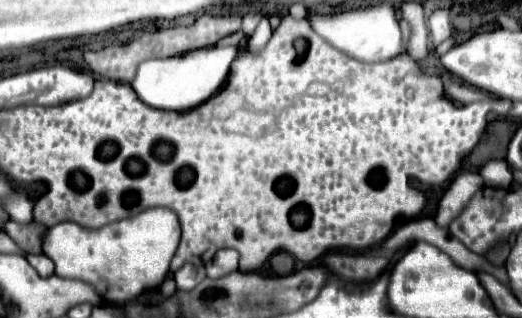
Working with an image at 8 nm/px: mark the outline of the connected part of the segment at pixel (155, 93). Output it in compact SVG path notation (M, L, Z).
M217 44L213 48L199 48L197 52L187 52L185 56L143 60L137 66L135 78L131 80L131 88L137 92L137 96L147 106L161 108L161 110L185 112L185 110L191 110L197 104L201 104L203 100L207 100L221 88L235 54L237 54L235 46L219 46Z

